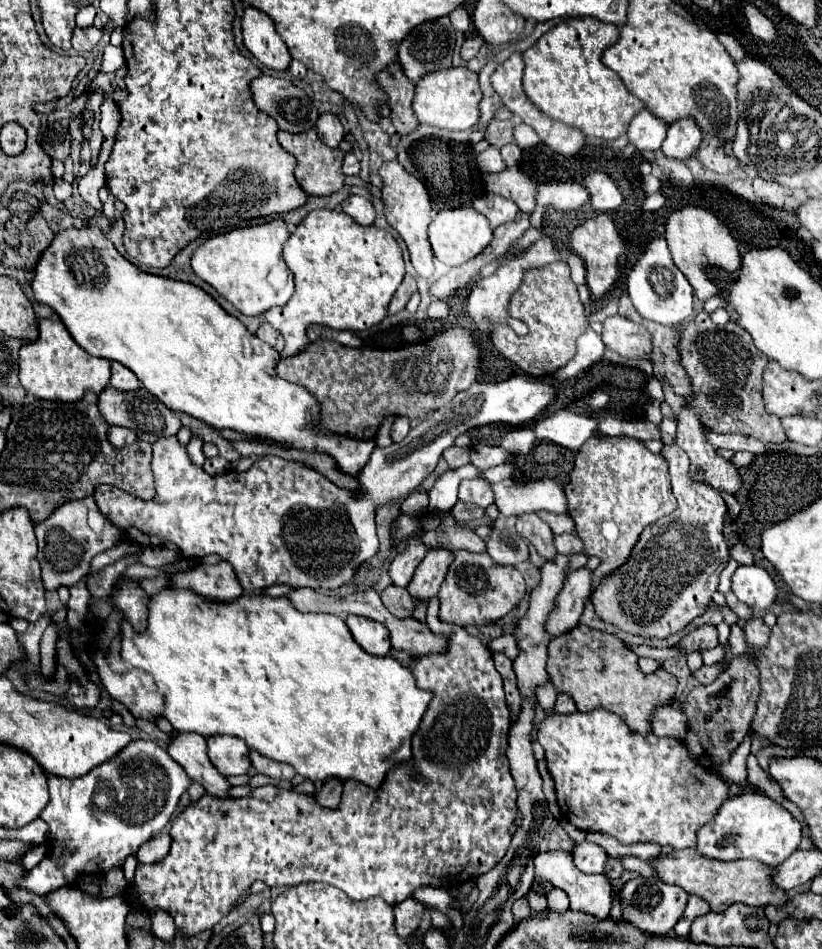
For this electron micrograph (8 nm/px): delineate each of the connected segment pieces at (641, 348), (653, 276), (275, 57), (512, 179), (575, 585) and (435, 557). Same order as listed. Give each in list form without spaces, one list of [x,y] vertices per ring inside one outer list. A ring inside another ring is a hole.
[[[610,316],[602,328],[606,348],[628,358],[650,358],[650,334],[644,326],[622,316]]]
[[[664,238],[652,240],[648,248],[642,252],[640,260],[636,262],[636,266],[632,268],[628,276],[628,294],[630,294],[634,308],[644,318],[664,324],[664,326],[684,324],[692,314],[692,304],[694,304],[692,286],[686,280],[686,276],[674,266]]]
[[[246,8],[242,16],[242,34],[246,48],[264,64],[274,70],[286,70],[290,66],[290,52],[284,40],[278,36],[274,22],[268,14]]]
[[[516,166],[506,168],[504,172],[498,174],[484,174],[484,184],[488,192],[500,194],[504,198],[512,198],[520,210],[532,212],[536,208],[538,184]]]
[[[578,568],[566,576],[544,626],[550,636],[560,636],[578,626],[584,602],[590,598],[590,576],[588,568]]]
[[[432,548],[414,572],[414,578],[408,586],[410,596],[416,600],[428,600],[430,596],[436,596],[452,560],[454,560],[452,550]]]

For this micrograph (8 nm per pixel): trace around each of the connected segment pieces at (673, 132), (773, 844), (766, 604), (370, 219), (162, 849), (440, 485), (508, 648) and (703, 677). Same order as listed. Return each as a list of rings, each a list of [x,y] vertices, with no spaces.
[[[690,118],[678,120],[668,128],[668,136],[662,144],[662,152],[668,158],[686,160],[696,154],[700,142],[702,142],[702,132],[694,124],[694,120],[690,120]]]
[[[762,792],[740,794],[728,798],[714,816],[712,822],[698,828],[696,852],[700,856],[732,862],[740,858],[756,858],[770,868],[778,868],[798,846],[802,840],[800,822],[778,802],[768,798]]]
[[[756,564],[738,566],[732,576],[730,590],[740,602],[762,612],[774,604],[776,594],[778,594],[776,584],[770,578],[770,574]]]
[[[350,194],[342,202],[342,212],[346,212],[360,226],[370,226],[370,224],[374,224],[374,218],[376,218],[372,202],[366,200],[364,196],[356,196],[356,194]]]
[[[160,834],[156,838],[150,838],[146,844],[142,844],[142,848],[138,848],[136,852],[136,858],[142,864],[152,864],[156,860],[162,860],[162,856],[166,856],[168,850],[170,850],[170,836]]]
[[[466,464],[456,470],[448,470],[442,474],[436,484],[432,486],[428,498],[430,498],[430,510],[450,510],[458,502],[458,484],[464,478],[476,478],[480,470],[474,464]]]
[[[500,636],[494,642],[490,642],[488,648],[492,652],[504,652],[510,660],[514,660],[518,656],[518,644],[516,644],[514,636]]]
[[[714,664],[714,666],[704,666],[700,670],[696,670],[692,676],[700,682],[700,684],[708,684],[708,682],[714,682],[718,678],[718,674],[724,672],[724,664]]]

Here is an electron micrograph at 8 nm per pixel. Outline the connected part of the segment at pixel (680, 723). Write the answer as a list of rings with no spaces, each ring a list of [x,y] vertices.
[[[676,706],[656,708],[652,726],[654,726],[656,736],[668,736],[668,738],[676,738],[676,740],[682,740],[688,732],[686,716],[682,716],[680,708],[676,708]]]

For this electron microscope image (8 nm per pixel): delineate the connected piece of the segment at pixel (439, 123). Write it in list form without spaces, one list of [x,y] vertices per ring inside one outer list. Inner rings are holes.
[[[450,68],[430,72],[416,84],[414,112],[420,124],[446,128],[446,130],[472,130],[480,120],[480,100],[482,90],[478,86],[478,74],[468,68]]]

